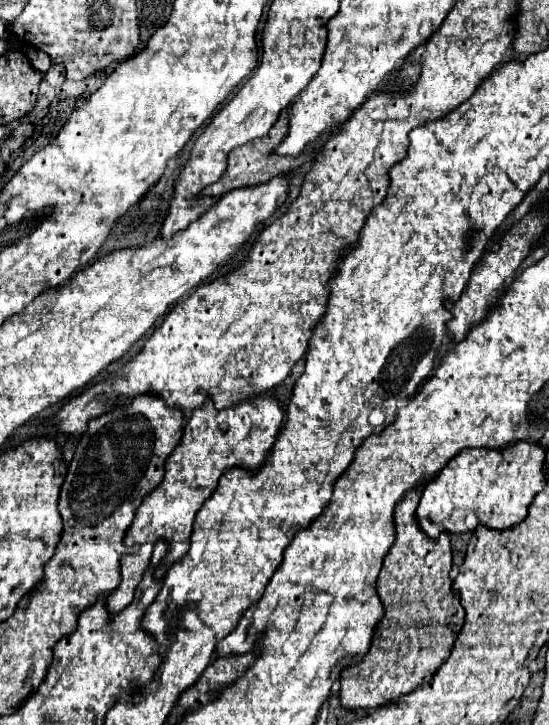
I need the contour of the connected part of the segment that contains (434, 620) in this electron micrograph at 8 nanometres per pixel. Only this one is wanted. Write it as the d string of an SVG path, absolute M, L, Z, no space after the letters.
M422 486L410 490L394 508L394 522L396 522L396 542L390 548L384 568L378 578L378 596L384 606L384 616L380 624L376 624L376 632L372 636L370 650L364 654L364 658L350 668L344 668L340 674L340 700L346 708L378 708L390 700L396 700L404 694L414 692L432 676L436 670L448 660L452 644L462 628L464 610L460 604L460 598L452 586L450 580L450 568L452 568L452 550L450 550L450 534L444 532L436 540L428 538L416 520L416 506L422 494Z

